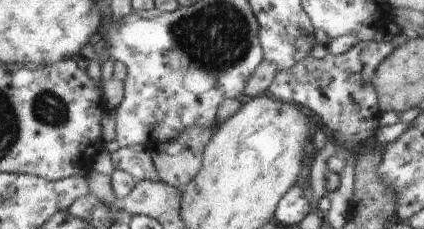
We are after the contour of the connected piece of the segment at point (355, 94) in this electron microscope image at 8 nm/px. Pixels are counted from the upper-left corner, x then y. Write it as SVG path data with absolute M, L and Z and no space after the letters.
M359 41L344 54L328 54L324 59L316 59L308 56L290 69L277 71L272 85L267 91L278 101L284 103L296 103L308 107L320 116L322 127L342 150L342 153L350 158L362 153L372 143L375 132L380 128L379 121L382 113L379 111L377 92L372 89L372 75L378 69L378 65L394 51L394 43L384 41Z

